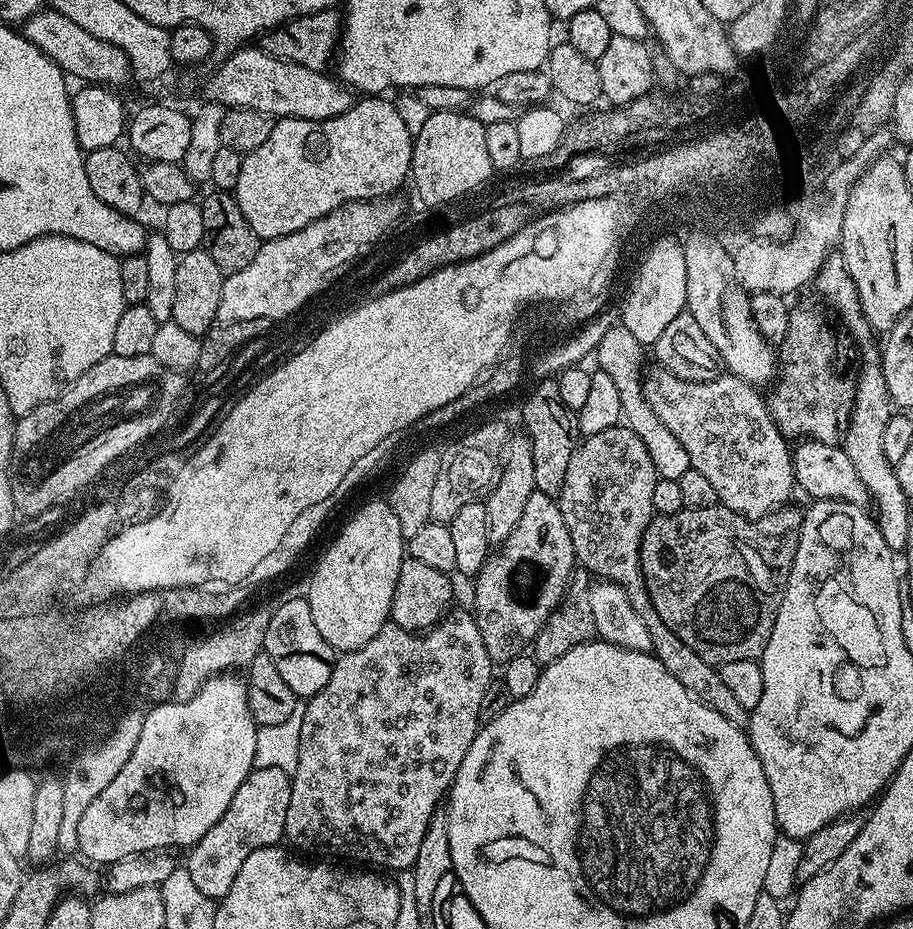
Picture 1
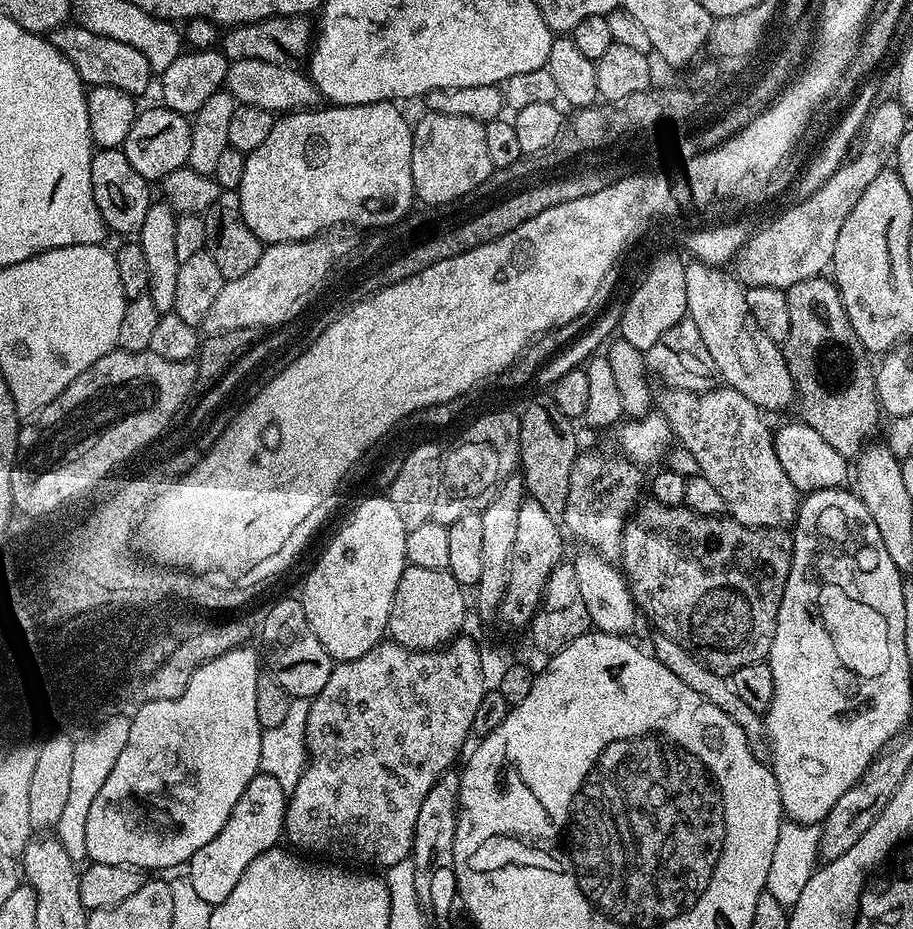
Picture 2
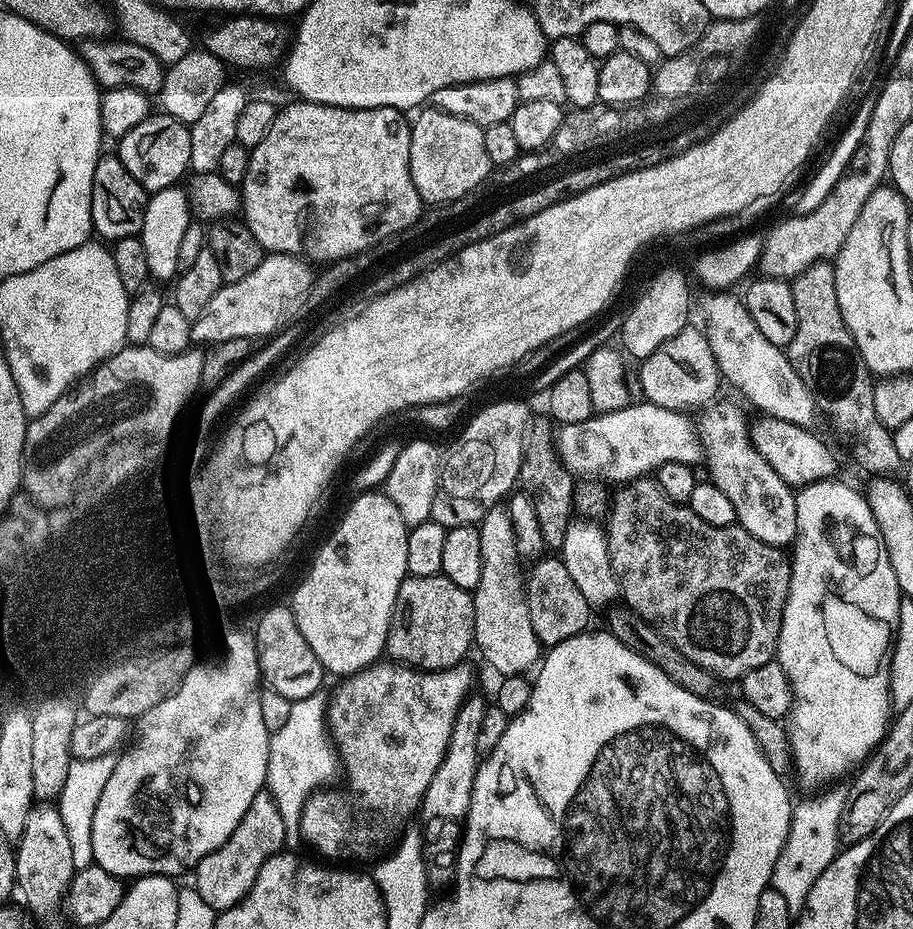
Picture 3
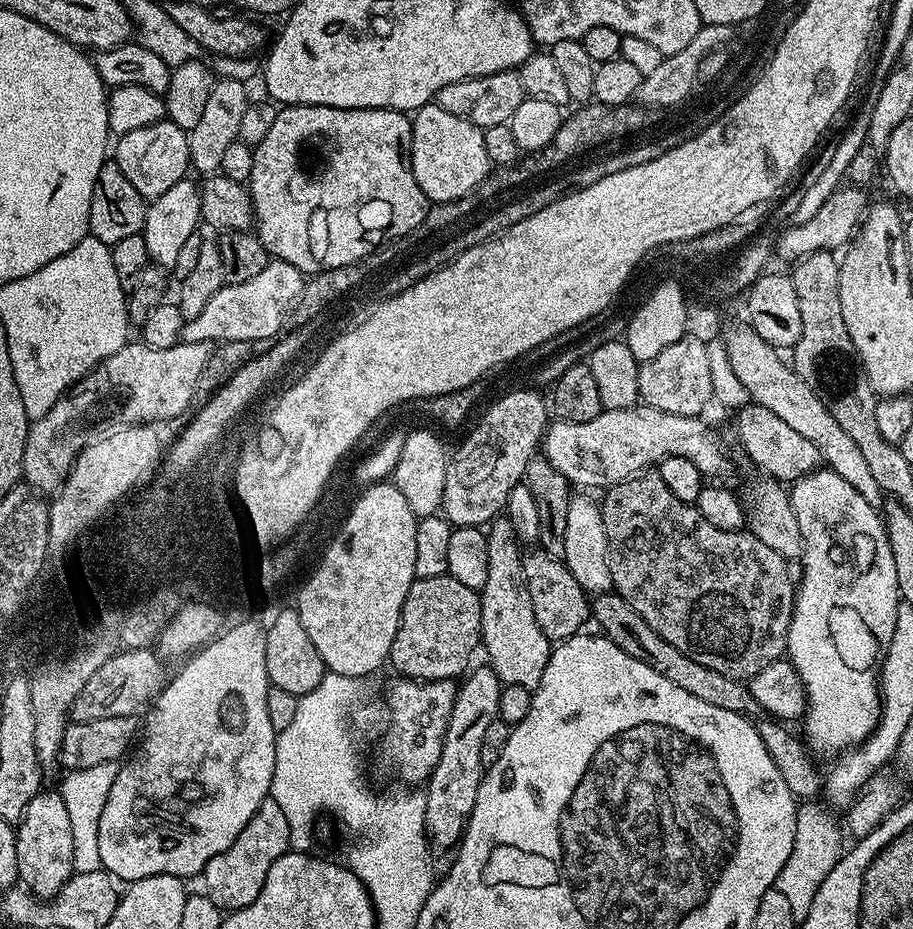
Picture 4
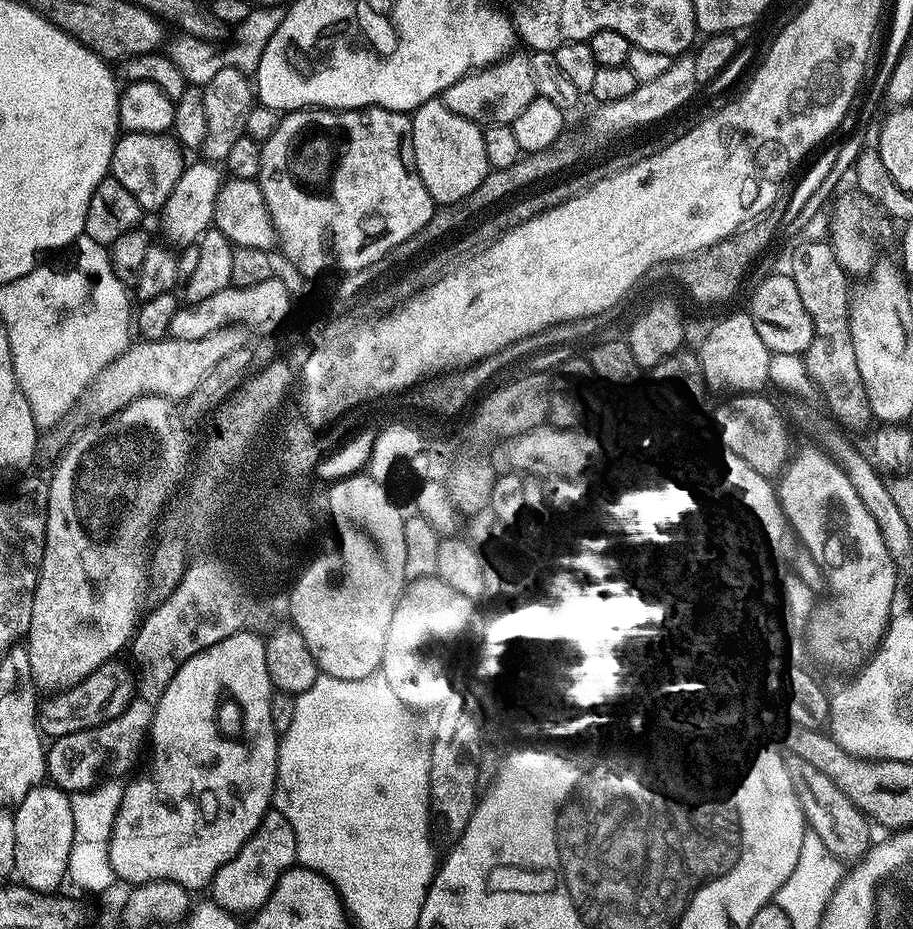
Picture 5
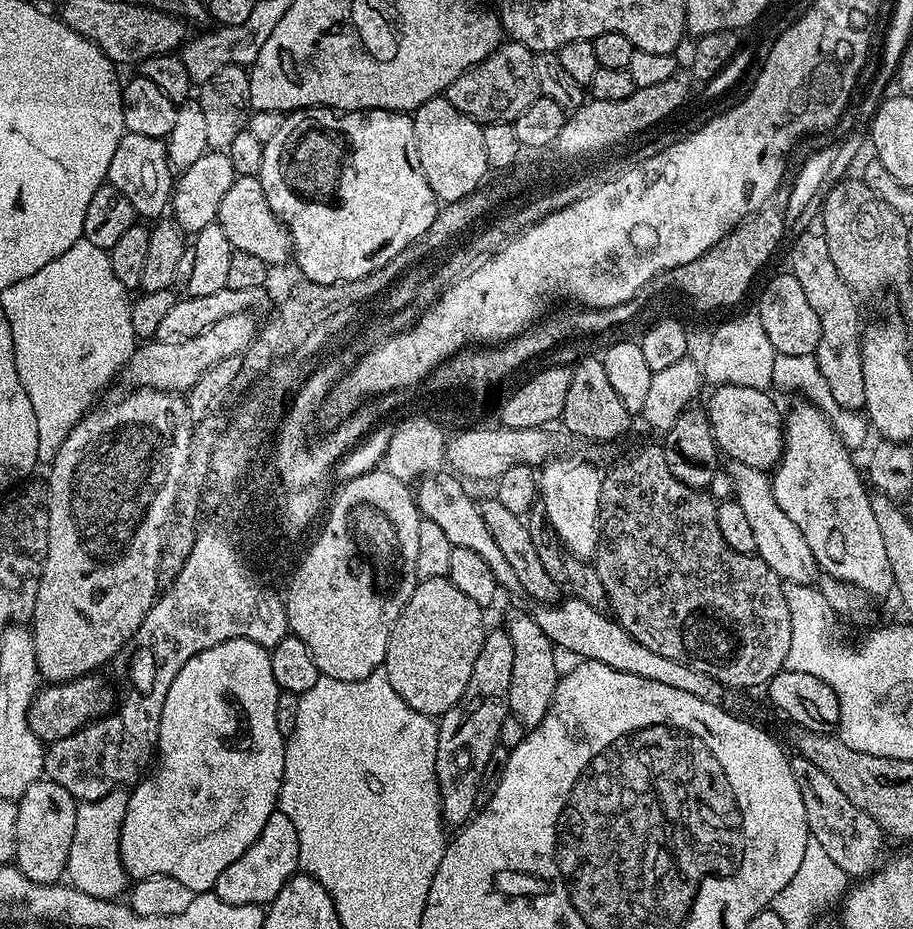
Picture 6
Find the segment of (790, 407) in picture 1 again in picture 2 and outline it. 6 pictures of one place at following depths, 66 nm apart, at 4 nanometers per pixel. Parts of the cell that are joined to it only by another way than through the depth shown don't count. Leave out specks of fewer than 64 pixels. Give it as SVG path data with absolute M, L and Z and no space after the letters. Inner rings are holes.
M821 274L814 278L806 278L802 282L794 282L794 286L786 289L788 293L788 305L790 306L790 334L784 339L782 351L784 353L784 361L790 370L790 378L796 387L796 399L794 408L800 411L799 419L814 430L818 430L818 434L822 434L822 438L826 438L826 442L830 442L830 446L834 446L834 450L838 450L838 454L842 454L845 458L855 458L864 451L868 435L872 432L872 427L876 424L876 412L878 416L878 401L876 398L876 374L874 364L871 364L870 354L862 346L862 342L858 338L858 334L854 334L854 326L850 326L850 318L844 309L844 303L840 297L840 292L836 288L835 283L827 275ZM828 360L832 364L836 364L836 372L828 373Z

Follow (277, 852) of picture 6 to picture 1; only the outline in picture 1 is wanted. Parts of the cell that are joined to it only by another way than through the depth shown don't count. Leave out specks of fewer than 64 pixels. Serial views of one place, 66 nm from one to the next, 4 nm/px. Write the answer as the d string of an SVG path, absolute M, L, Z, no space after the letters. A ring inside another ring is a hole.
M253 767L252 773L238 786L226 814L187 853L186 867L191 881L212 901L218 902L230 890L242 862L259 848L279 845L285 839L286 810L290 810L292 778L277 768Z

